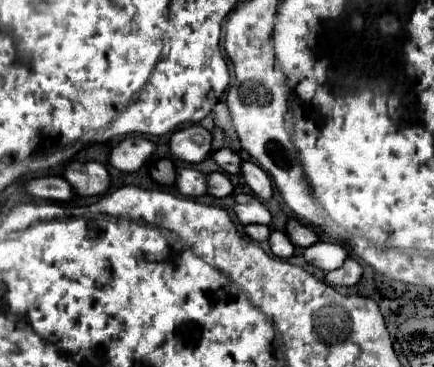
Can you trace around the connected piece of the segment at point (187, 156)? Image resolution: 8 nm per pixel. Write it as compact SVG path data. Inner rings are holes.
M200 125L178 129L170 139L170 151L180 161L202 163L212 151L212 135Z

